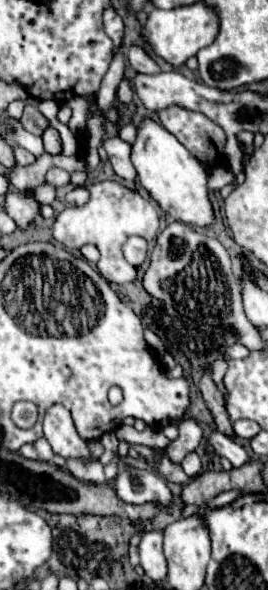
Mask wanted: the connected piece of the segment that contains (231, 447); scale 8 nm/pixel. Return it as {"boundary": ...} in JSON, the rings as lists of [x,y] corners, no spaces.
{"boundary":[[[211,430],[207,438],[209,438],[209,444],[215,448],[215,452],[217,452],[219,456],[231,460],[231,464],[233,464],[235,468],[243,466],[243,464],[249,460],[245,448],[243,448],[241,444],[233,442],[233,438],[225,436],[223,432],[219,432],[219,430]]]}

